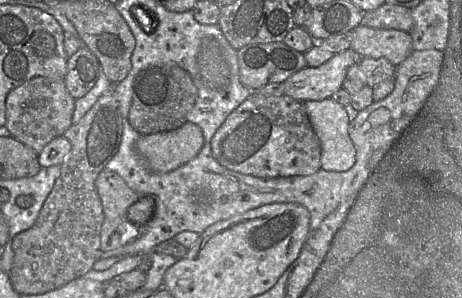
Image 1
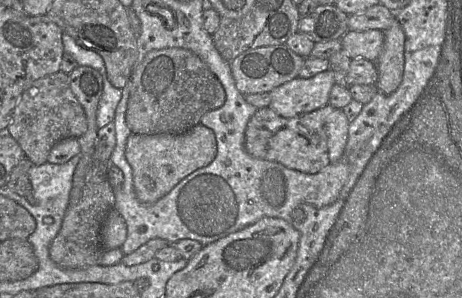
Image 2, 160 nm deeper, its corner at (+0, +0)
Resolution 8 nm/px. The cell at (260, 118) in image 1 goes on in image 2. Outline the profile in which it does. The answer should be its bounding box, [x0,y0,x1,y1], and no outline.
[245,104,335,174]

